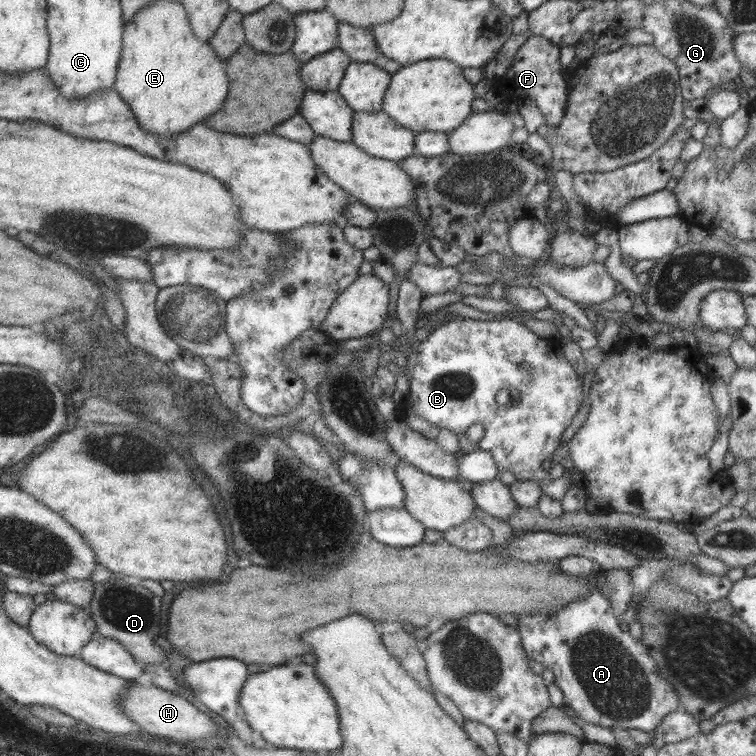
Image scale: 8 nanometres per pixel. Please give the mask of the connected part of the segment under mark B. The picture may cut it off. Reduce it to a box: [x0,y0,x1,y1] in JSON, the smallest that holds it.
[405,313,583,482]

